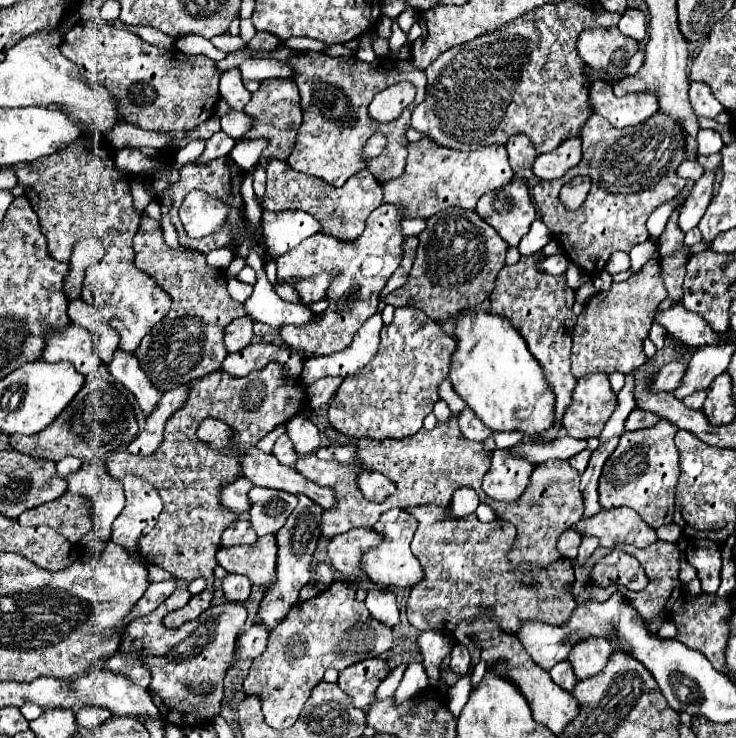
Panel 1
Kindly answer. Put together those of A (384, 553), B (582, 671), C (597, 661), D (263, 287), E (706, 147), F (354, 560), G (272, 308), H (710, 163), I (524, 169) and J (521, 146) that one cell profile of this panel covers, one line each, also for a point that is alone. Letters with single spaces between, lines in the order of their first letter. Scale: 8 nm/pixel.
A
B C
D G
E
F
H
I J

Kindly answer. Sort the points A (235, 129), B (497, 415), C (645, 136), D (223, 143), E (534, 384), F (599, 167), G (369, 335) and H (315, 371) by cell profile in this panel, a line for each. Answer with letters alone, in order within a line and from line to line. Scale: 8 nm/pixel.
A
B E
C F
D
G H

